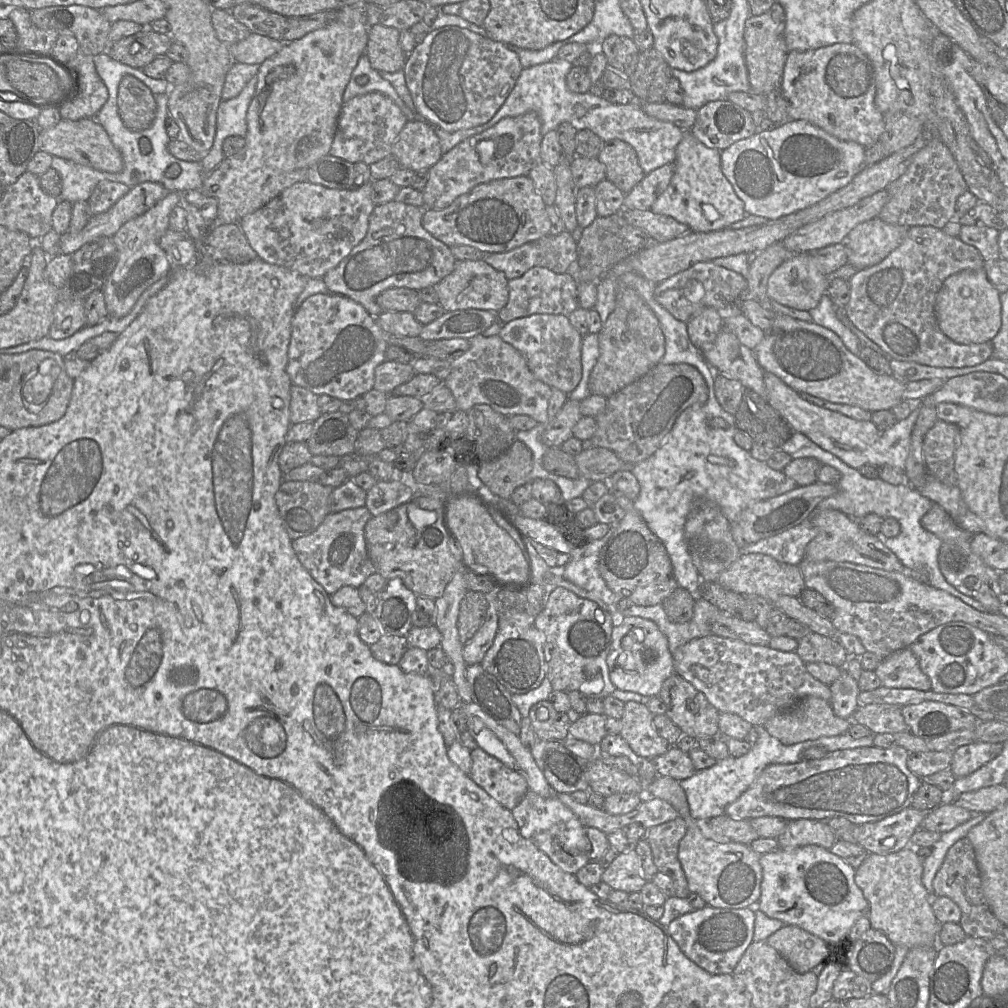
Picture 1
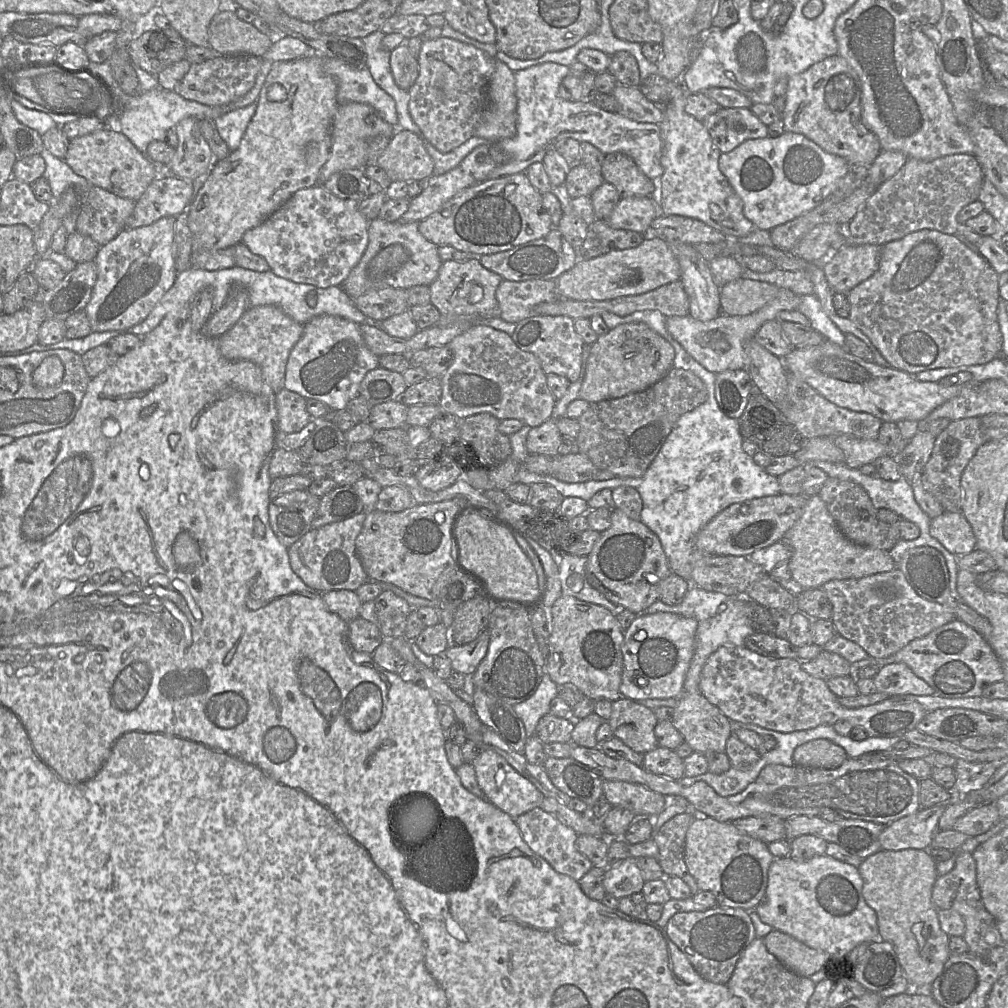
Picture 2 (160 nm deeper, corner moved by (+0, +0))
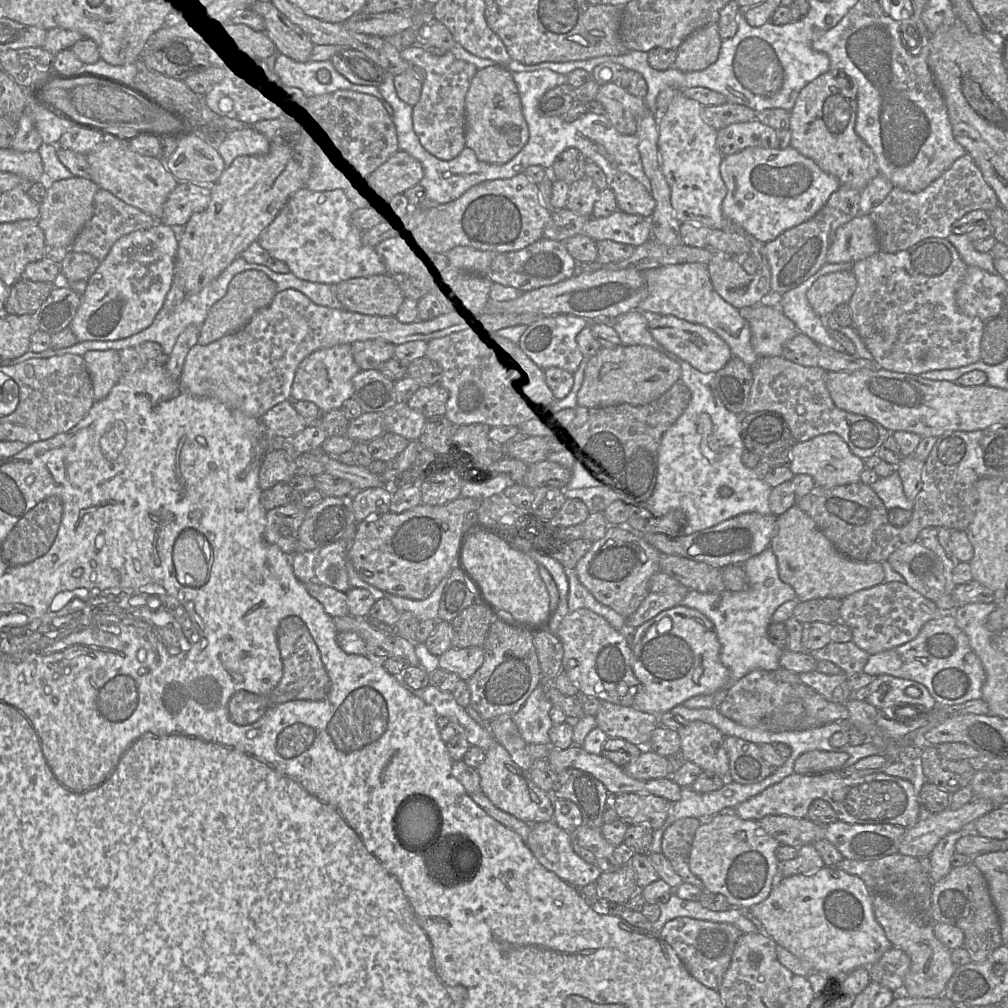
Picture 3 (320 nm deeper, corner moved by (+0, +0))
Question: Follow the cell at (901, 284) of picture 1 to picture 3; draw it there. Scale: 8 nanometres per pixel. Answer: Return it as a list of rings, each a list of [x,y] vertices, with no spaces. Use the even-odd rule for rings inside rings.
[[[926,238],[912,247],[896,253],[877,251],[875,254],[853,263],[852,272],[856,278],[857,286],[848,304],[852,311],[852,327],[862,338],[864,344],[873,355],[874,360],[884,369],[908,374],[920,375],[931,370],[955,369],[981,360],[981,341],[985,322],[977,317],[970,317],[959,311],[955,294],[964,278],[968,265],[962,260],[956,248],[947,238]]]

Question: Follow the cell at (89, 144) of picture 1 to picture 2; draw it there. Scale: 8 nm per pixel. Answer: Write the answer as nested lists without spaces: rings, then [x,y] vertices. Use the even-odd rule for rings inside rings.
[[[115,124],[71,139],[64,161],[76,174],[86,178],[92,186],[134,201],[137,201],[157,179],[152,161],[141,153]]]

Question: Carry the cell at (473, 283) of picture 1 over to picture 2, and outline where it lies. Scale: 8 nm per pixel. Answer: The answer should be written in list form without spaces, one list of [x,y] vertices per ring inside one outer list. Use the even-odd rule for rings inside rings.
[[[472,256],[464,261],[445,261],[436,279],[429,285],[430,301],[441,315],[460,315],[488,320],[498,317],[496,290],[503,280],[500,275],[483,267],[479,257]]]

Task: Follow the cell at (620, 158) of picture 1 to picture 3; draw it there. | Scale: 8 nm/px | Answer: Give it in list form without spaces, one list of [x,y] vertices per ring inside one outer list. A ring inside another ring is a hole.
[[[621,173],[608,186],[614,193],[618,210],[651,218],[656,202],[651,193],[634,177]]]

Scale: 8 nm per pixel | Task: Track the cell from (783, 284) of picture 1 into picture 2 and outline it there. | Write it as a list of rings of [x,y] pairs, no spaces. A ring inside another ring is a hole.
[[[779,288],[778,294],[757,311],[744,316],[730,316],[720,313],[709,321],[699,321],[689,314],[669,316],[666,328],[670,335],[707,370],[718,374],[726,370],[747,369],[746,346],[754,338],[757,330],[767,321],[777,317],[783,310],[797,310],[801,296],[786,288]]]

